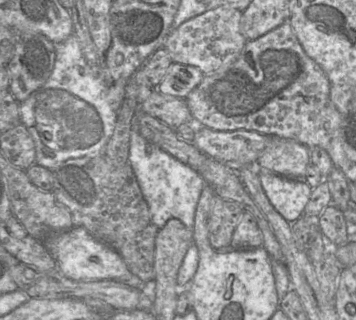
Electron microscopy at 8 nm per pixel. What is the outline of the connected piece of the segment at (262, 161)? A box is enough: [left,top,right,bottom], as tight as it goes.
[255,136,309,179]

